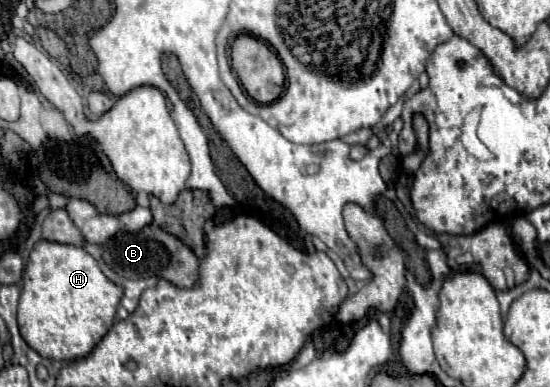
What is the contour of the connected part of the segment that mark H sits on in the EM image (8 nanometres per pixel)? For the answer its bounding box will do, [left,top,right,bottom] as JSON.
[19,239,123,361]

